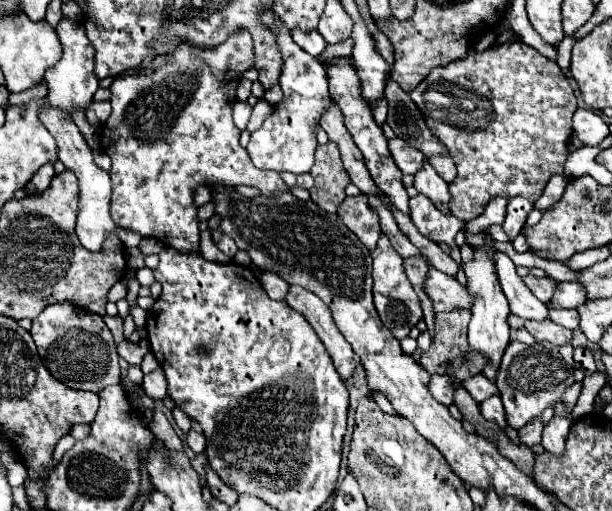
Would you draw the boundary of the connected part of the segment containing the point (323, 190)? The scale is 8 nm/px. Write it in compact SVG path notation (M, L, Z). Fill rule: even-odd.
M334 142L318 146L316 162L310 172L316 180L314 188L310 190L312 202L322 210L334 214L346 198L344 188L350 184L350 178L346 176L346 170L338 156L338 146Z

